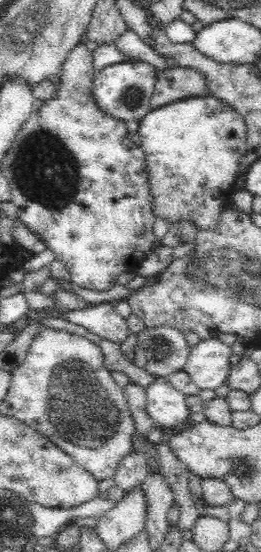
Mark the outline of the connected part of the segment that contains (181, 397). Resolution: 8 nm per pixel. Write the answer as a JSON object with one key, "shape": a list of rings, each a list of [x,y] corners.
{"shape":[[[158,379],[144,388],[148,416],[158,429],[187,427],[191,412],[186,406],[186,396],[181,391]]]}

